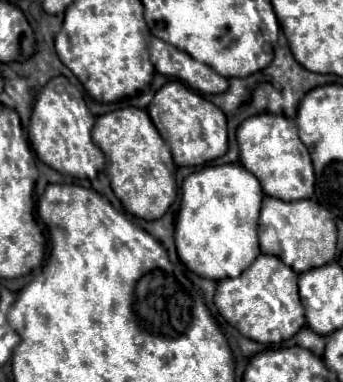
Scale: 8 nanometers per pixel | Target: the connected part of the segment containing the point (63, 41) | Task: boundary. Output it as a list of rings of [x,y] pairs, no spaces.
[[[63,26],[56,36],[55,50],[63,64],[69,68],[71,61],[73,61],[73,53],[71,53],[71,49],[69,49],[69,37],[67,37],[67,33],[63,31]]]

